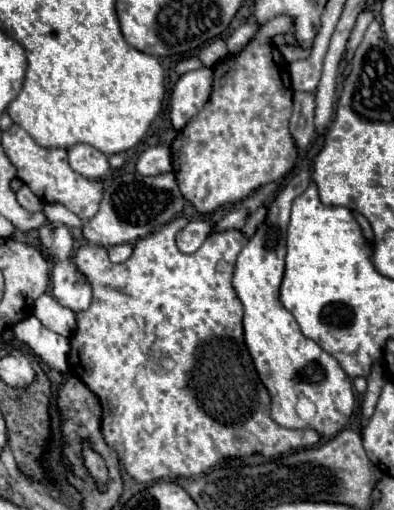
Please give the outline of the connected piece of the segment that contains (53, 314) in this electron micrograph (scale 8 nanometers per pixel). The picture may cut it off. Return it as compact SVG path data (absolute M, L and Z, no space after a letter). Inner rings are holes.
M43 294L35 300L33 314L45 328L49 328L57 334L63 334L67 338L75 330L75 312L71 312L65 306L61 306L59 302L55 302L55 298L49 294Z

